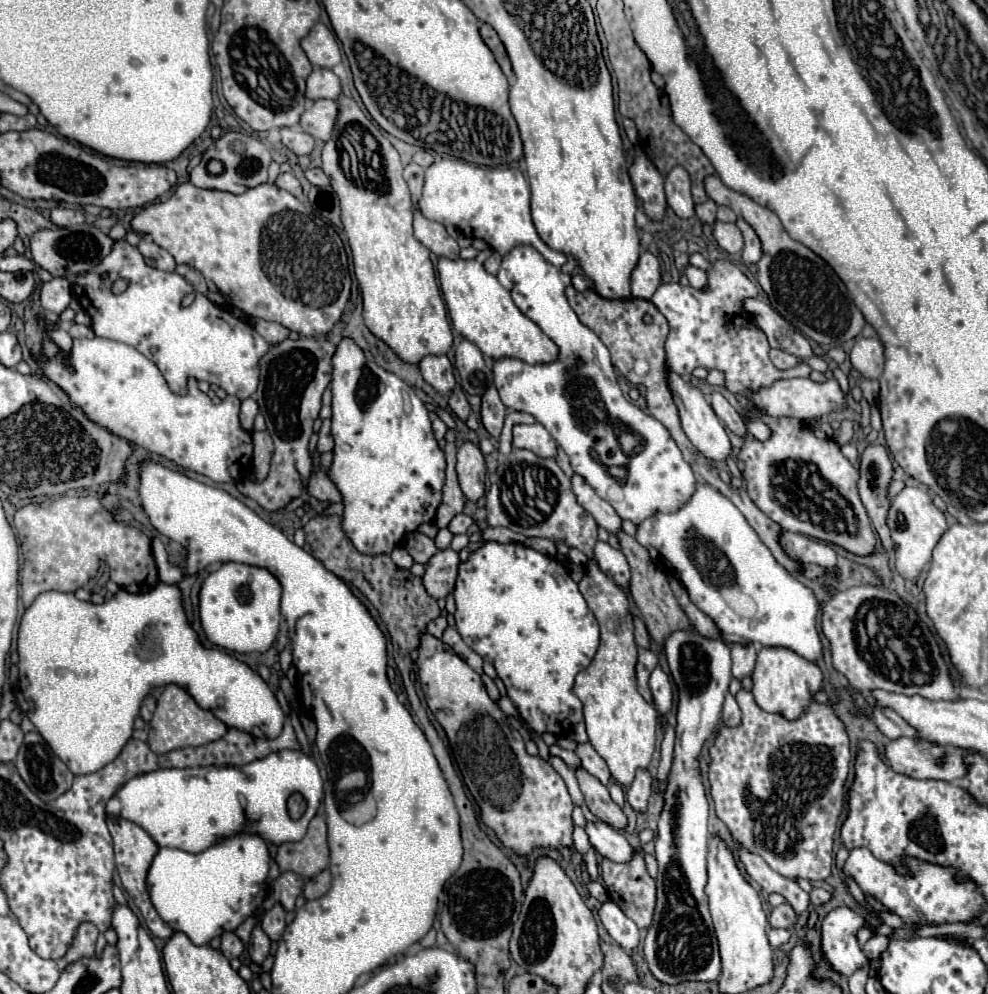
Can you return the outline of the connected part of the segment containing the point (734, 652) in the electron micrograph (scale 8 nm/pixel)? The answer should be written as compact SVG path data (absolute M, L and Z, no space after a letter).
M733 643L731 647L731 659L733 659L733 677L735 679L743 679L747 675L753 673L755 669L755 657L757 657L757 651L753 647L753 643Z

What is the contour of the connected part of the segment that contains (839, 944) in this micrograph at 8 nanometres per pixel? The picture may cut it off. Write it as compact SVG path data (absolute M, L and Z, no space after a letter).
M849 907L833 909L823 921L823 953L841 975L849 977L869 963L855 937L861 925L863 917Z

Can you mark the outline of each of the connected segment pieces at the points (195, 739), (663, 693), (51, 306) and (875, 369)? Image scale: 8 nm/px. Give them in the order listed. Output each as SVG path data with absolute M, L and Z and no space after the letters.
M167 685L163 689L161 697L157 699L157 709L149 723L147 743L155 753L169 753L173 749L183 749L183 747L191 747L191 745L205 745L205 743L217 741L225 735L225 731L227 731L227 725L221 723L213 713L201 709L187 691L183 691L177 685Z
M657 665L649 677L649 687L653 693L653 703L655 709L659 713L667 713L671 709L671 701L673 701L673 691L671 691L671 683L669 677L663 673L663 669Z
M55 277L49 283L43 283L41 287L41 305L57 315L65 311L65 307L71 303L71 283L67 279Z
M861 337L855 341L849 359L865 379L879 379L883 373L883 343L877 337Z

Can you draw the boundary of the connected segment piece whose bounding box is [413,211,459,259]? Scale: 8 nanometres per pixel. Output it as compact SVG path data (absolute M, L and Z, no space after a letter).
M415 211L413 227L415 227L415 239L421 241L437 257L447 257L447 259L457 259L459 257L457 241L447 235L447 231L441 223L429 221L421 215L421 211Z

